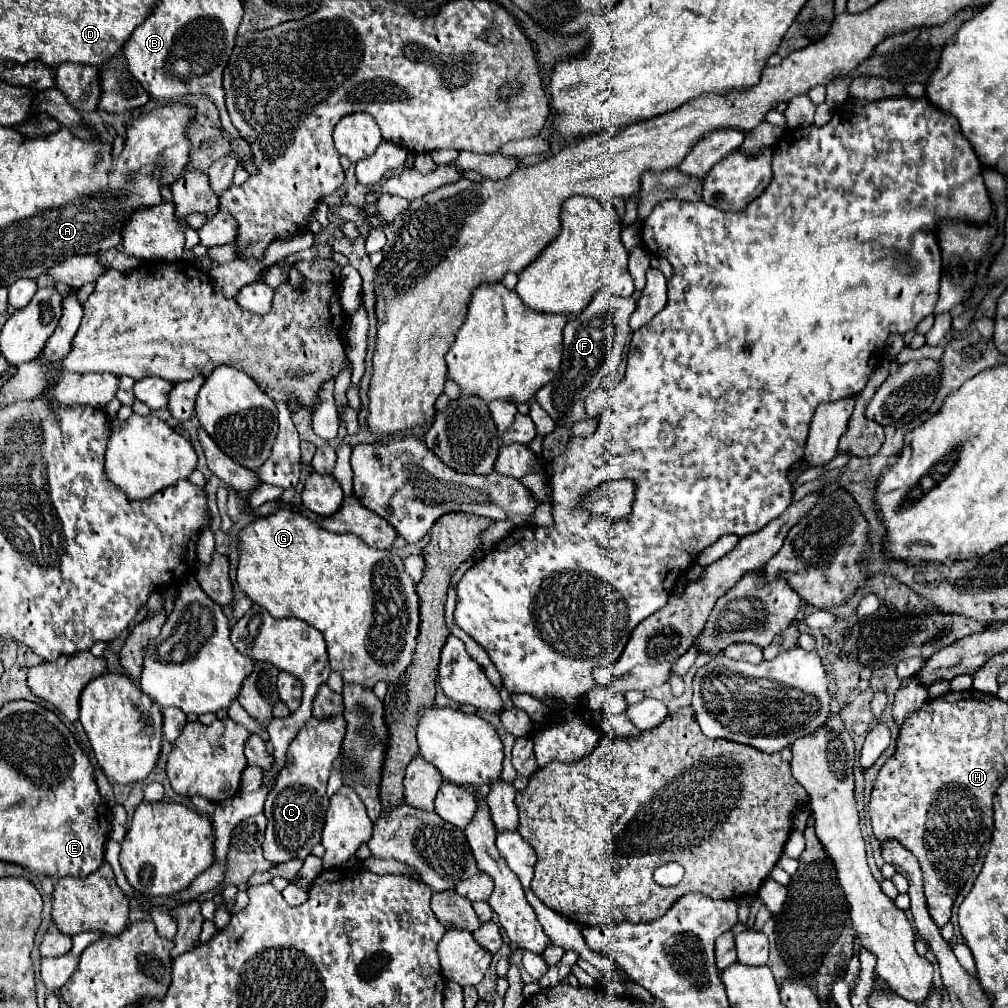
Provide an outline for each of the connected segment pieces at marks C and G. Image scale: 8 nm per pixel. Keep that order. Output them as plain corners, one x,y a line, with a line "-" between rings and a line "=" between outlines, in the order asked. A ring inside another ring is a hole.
309,719
297,733
289,751
287,765
281,769
275,787
265,801
267,831
263,841
263,855
271,865
283,865
291,859
305,859
311,849
321,843
321,831
325,825
325,813
329,809
329,797
325,793
327,779
341,753
341,741
345,739
345,719
=
279,509
273,515
261,517
241,531
241,557
237,567
237,583
245,595
265,607
273,617
295,617
315,629
319,629
327,643
329,665
341,673
347,685
363,685
371,691
379,681
397,683
409,665
419,633
419,595
417,585
409,579
403,559
393,551
377,551
365,547
355,535
341,535
321,529
309,517
-
377,611
377,635
369,635
375,623

